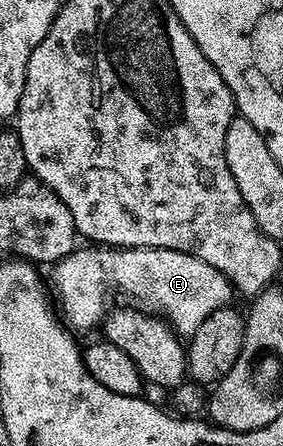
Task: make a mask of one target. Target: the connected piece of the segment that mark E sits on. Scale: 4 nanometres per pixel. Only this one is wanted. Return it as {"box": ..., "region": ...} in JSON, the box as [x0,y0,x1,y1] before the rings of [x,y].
{"box":[51,248,235,336],"region":[[[148,248],[81,249],[55,263],[53,286],[51,282],[52,297],[59,303],[64,321],[77,332],[98,329],[104,323],[113,293],[130,298],[136,309],[156,312],[181,336],[193,335],[211,312],[230,305],[235,298],[223,272],[190,254]]]}

